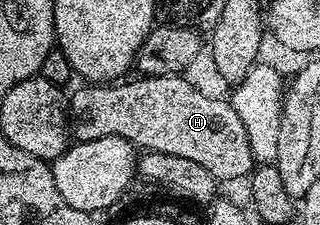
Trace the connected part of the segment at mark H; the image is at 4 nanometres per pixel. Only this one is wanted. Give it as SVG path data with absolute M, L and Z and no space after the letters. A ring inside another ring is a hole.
M180 74L154 75L152 77L136 76L133 82L129 80L117 80L111 84L84 84L81 90L76 90L70 94L68 102L68 117L70 119L70 134L75 141L85 142L86 140L102 140L102 136L122 136L122 140L131 142L133 146L141 151L166 152L168 156L183 156L186 160L194 160L194 164L202 164L210 176L214 176L221 183L232 182L235 178L247 179L254 169L254 159L250 150L250 139L246 136L246 127L242 125L242 120L238 120L238 112L234 112L231 101L227 97L215 98L212 94L203 94L192 82L187 82L187 77Z

